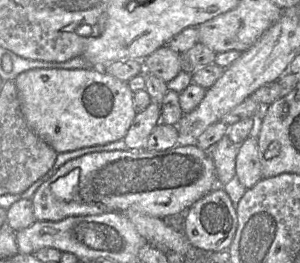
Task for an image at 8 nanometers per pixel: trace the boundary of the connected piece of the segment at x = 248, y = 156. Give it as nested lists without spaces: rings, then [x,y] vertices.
[[[255,134],[248,136],[238,146],[235,164],[236,176],[246,188],[252,188],[262,177],[258,141]]]

